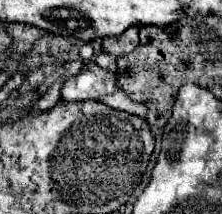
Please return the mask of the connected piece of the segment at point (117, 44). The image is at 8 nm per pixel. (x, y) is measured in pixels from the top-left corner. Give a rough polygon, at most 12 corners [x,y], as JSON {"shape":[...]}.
{"shape":[[139,27],[103,37],[103,49],[115,57],[131,53],[139,43]]}

